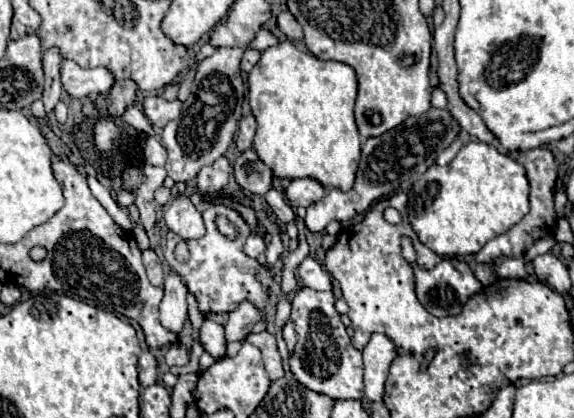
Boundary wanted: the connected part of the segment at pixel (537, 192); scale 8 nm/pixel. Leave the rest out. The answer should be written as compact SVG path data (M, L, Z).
M535 148L535 150L529 150L529 152L517 152L510 154L512 158L515 158L518 162L521 162L527 170L527 178L529 178L529 184L531 184L531 196L529 196L529 202L531 202L531 210L529 214L519 222L515 224L511 230L507 230L505 234L489 240L477 254L475 254L475 262L477 264L491 264L493 260L497 258L509 258L509 256L523 256L525 250L539 238L543 236L549 236L555 232L555 224L557 224L557 218L555 218L555 210L553 210L553 186L555 186L555 180L557 180L557 160L555 156L551 154L551 150L547 148Z

